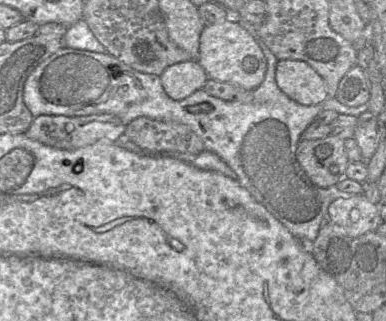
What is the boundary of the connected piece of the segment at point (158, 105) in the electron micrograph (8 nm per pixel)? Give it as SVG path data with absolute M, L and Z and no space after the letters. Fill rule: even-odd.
M239 20L239 22L257 41L267 60L265 77L262 83L252 90L250 103L222 100L209 95L203 88L182 100L173 100L164 91L159 75L137 71L109 53L96 53L66 47L47 58L28 76L23 89L23 101L34 118L41 115L72 117L113 114L119 117L126 126L140 116L185 124L202 139L205 150L218 155L236 173L239 184L258 203L263 205L303 244L311 244L317 237L321 226L328 221L327 209L333 201L333 194L329 188L322 188L314 184L298 163L296 149L301 135L322 110L334 110L338 114L352 115L358 118L361 114L370 111L370 107L368 103L357 107L346 106L334 97L329 97L317 105L302 105L294 101L277 86L275 71L278 59L264 44L256 27L245 20Z

